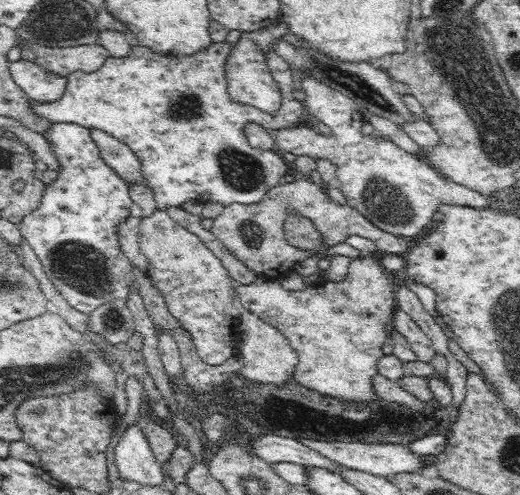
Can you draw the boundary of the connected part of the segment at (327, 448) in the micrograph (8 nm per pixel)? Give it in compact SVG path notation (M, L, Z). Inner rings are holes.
M294 438L294 441L316 451L318 454L325 456L328 460L340 464L341 466L359 470L374 476L387 478L394 473L418 473L423 467L423 457L414 454L406 446L400 444L352 444L350 442L324 442L322 440L311 440L310 438Z

